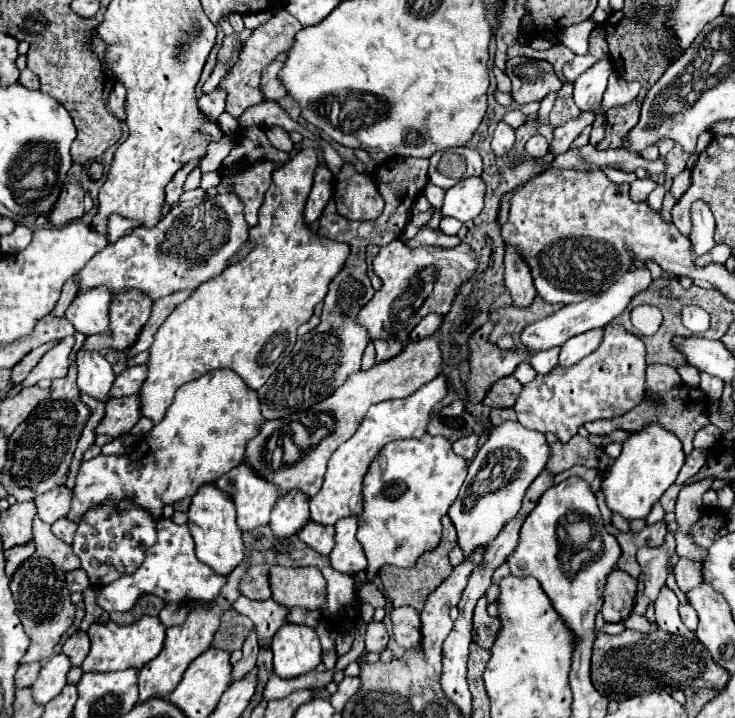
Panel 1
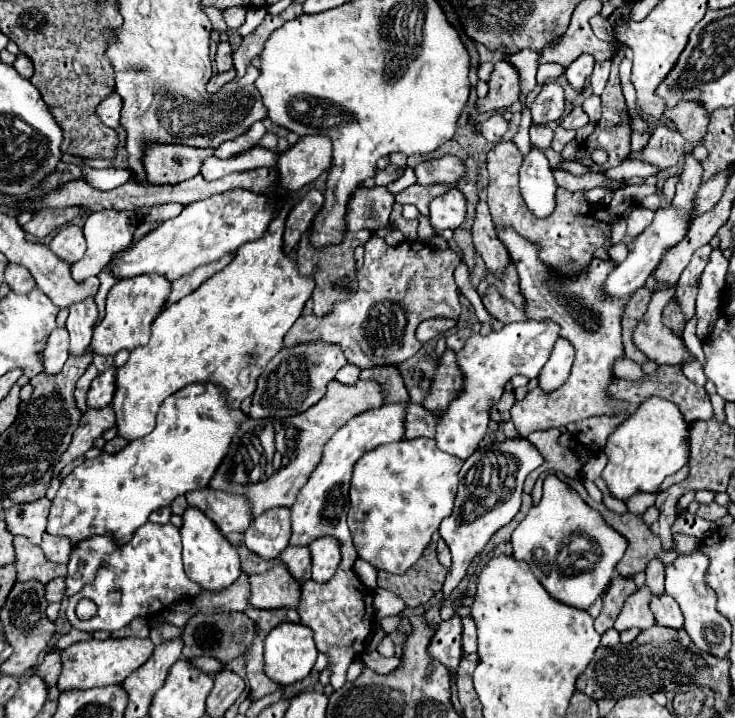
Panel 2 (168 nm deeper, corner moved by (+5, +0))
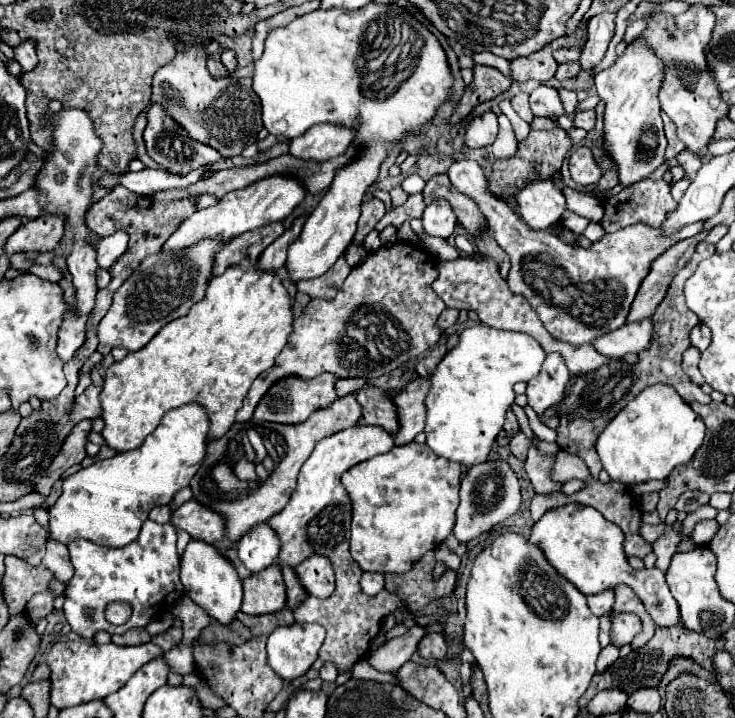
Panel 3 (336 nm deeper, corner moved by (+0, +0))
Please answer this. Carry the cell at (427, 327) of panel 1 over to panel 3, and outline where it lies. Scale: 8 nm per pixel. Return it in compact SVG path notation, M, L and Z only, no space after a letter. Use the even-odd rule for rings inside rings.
M446 308L446 310L438 316L438 326L440 326L440 330L446 330L446 328L452 326L456 320L458 320L458 310Z

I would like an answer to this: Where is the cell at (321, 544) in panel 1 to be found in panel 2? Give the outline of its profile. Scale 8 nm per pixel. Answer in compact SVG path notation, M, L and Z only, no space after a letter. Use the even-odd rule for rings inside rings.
M287 546L283 552L281 552L281 560L287 564L289 572L299 580L299 582L305 582L309 580L309 568L311 568L311 556L309 556L309 546L305 548L293 548L293 546Z

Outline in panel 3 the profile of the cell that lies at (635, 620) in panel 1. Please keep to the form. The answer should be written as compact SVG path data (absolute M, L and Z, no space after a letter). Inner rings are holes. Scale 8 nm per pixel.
M608 646L606 650L600 652L598 656L598 662L596 662L596 672L604 672L606 668L610 668L614 662L618 660L618 648L616 646Z

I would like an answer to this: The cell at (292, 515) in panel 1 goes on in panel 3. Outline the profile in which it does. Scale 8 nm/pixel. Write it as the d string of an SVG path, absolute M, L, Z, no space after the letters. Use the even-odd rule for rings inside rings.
M262 522L240 538L236 550L238 558L250 572L260 572L262 568L268 568L276 562L280 540L276 532L272 532L272 528L266 522Z

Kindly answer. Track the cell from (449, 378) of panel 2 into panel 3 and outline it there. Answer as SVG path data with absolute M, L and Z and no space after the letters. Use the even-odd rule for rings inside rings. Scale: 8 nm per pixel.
M418 378L412 380L402 392L398 392L392 398L398 412L398 426L400 426L400 430L394 434L394 446L410 444L414 436L424 430L424 422L426 422L424 398L428 388L430 388L430 380Z

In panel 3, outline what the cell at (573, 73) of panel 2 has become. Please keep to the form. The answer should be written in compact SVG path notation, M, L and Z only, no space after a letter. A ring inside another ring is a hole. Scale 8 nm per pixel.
M602 12L588 22L588 40L586 40L582 56L580 56L582 70L590 70L590 68L598 66L600 60L604 58L608 44L614 36L614 28L616 28L614 18L616 18L616 14Z

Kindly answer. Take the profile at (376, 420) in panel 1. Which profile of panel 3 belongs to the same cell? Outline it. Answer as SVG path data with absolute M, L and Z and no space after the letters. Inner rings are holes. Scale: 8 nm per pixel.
M348 428L338 434L332 434L328 438L322 438L306 464L298 472L298 484L294 494L290 496L290 502L284 506L282 512L272 516L268 520L270 528L280 538L280 552L278 552L278 566L290 566L294 568L298 562L320 554L326 556L332 562L334 576L336 576L336 590L332 596L319 599L308 596L296 610L294 618L296 622L316 622L326 630L324 644L318 652L322 660L330 660L338 666L340 672L354 666L358 660L362 660L368 650L370 642L378 634L378 626L382 618L398 610L400 606L406 606L406 602L400 596L390 594L386 589L380 591L376 596L368 596L360 590L360 576L362 570L350 556L350 518L352 518L352 506L350 498L340 482L340 476L378 454L388 452L394 448L392 434L388 434L382 428Z

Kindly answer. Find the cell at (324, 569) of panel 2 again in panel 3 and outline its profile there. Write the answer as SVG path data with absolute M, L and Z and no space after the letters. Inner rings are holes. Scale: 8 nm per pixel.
M310 556L294 568L294 574L308 596L328 598L334 592L334 570L330 560L324 556Z

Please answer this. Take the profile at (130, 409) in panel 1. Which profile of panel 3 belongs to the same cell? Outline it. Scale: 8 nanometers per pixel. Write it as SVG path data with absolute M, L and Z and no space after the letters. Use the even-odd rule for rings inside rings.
M82 420L82 422L78 422L78 424L72 428L72 432L70 432L70 436L66 436L66 440L64 440L64 444L62 444L58 456L50 462L50 468L46 468L44 476L42 476L42 478L38 480L38 484L34 486L34 492L42 494L42 496L48 496L50 490L52 490L52 484L60 478L60 474L62 474L64 470L68 470L70 466L80 464L80 462L86 458L84 446L86 446L86 442L88 442L88 440L86 440L86 434L88 434L90 430L92 430L92 422L90 422L90 420Z

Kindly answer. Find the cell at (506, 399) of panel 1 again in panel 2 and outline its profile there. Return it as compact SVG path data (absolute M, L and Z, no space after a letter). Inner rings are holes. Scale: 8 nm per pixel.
M505 390L503 396L501 396L501 400L499 400L497 404L493 404L493 410L489 410L491 420L495 420L495 422L505 422L505 420L509 420L509 410L511 410L511 406L513 406L513 400L515 400L513 390Z

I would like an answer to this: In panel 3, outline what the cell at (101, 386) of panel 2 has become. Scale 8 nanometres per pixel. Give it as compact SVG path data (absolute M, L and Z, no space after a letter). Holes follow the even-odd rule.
M88 386L80 396L74 398L74 408L70 412L70 420L72 422L80 422L80 420L90 420L100 416L100 386Z

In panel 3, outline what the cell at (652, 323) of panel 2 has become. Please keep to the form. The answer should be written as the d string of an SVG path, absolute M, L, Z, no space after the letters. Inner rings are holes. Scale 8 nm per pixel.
M646 318L642 322L624 324L622 328L608 332L608 334L600 336L598 340L592 340L590 344L602 356L622 358L628 352L638 354L638 352L646 350L650 346L650 340L652 340L652 324L650 324L650 318Z

